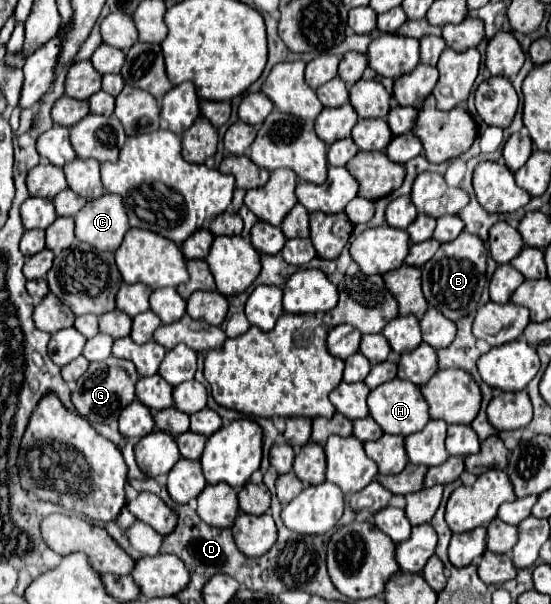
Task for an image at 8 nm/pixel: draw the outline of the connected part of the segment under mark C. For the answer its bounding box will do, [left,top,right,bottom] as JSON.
[75,192,129,250]

